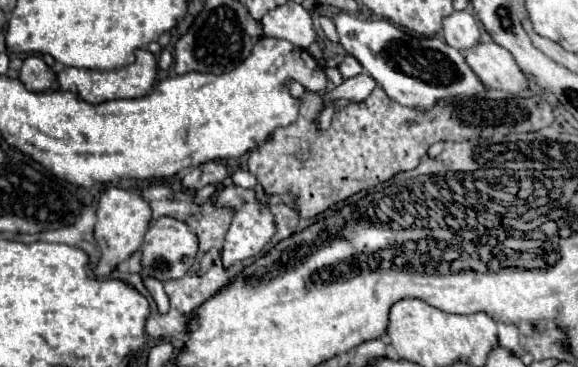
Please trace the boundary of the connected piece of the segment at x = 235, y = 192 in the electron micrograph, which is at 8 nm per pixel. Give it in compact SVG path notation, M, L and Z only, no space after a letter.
M230 184L224 190L214 192L210 196L210 200L218 208L234 210L234 218L232 218L232 224L230 224L230 228L226 232L226 240L224 240L224 248L222 248L224 268L230 268L230 266L234 266L234 262L242 262L242 260L248 260L248 258L260 254L270 244L272 236L276 234L276 220L274 220L274 214L268 210L268 206L262 204L256 198L254 190Z

